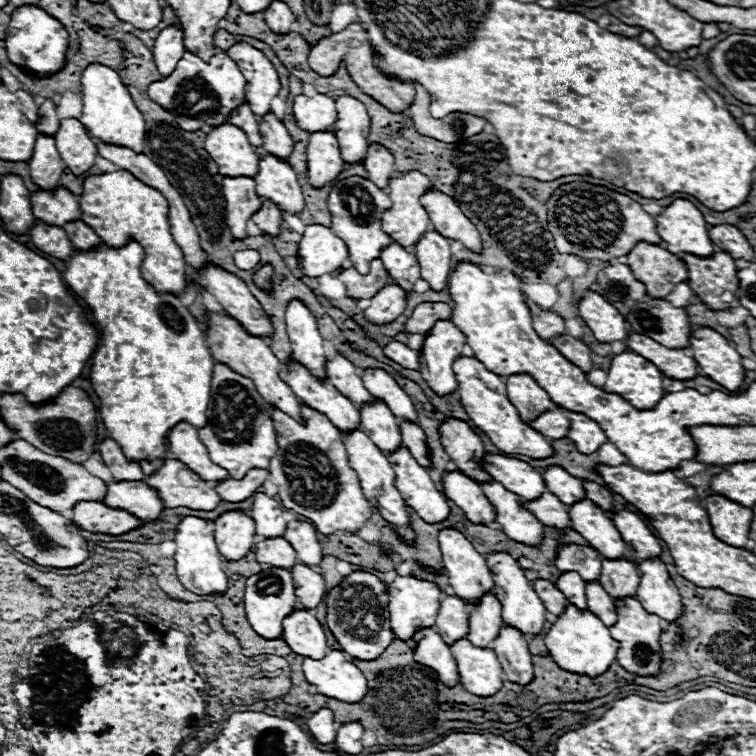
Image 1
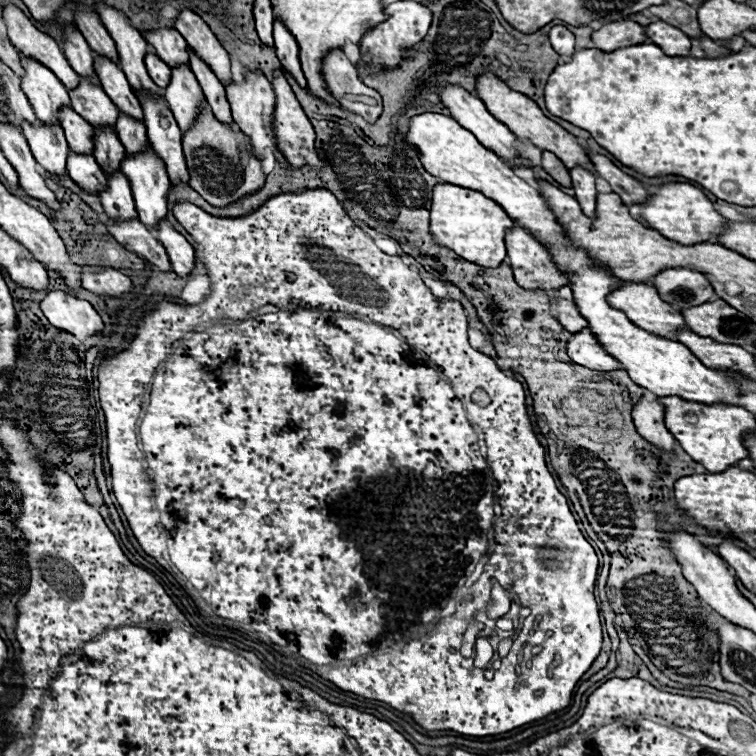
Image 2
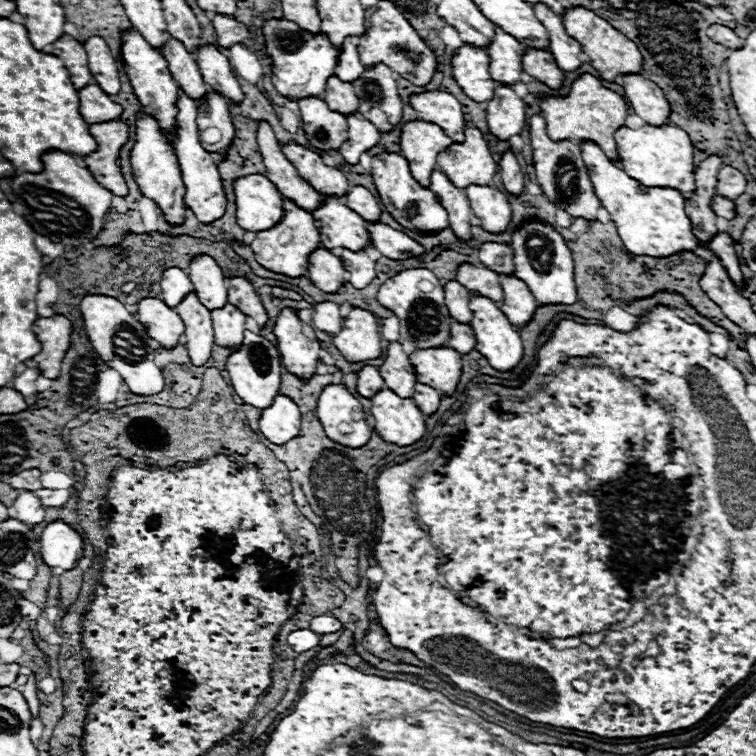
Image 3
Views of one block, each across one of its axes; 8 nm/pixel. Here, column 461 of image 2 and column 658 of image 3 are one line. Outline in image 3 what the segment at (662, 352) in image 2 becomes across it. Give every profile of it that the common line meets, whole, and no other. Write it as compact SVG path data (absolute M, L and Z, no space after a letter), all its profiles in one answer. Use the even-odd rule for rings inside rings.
M644 124L636 130L622 126L616 130L614 136L620 166L624 168L624 172L628 172L628 176L648 186L668 186L680 192L694 190L694 146L690 142L690 136L682 128L676 128L672 124Z

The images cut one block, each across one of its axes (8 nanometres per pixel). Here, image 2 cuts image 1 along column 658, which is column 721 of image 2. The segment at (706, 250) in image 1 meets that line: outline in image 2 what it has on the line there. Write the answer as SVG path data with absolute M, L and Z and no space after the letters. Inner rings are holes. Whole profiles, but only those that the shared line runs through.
M664 184L656 194L652 194L642 206L644 220L658 230L662 236L668 236L670 240L676 240L680 244L702 244L716 240L714 236L720 236L724 232L728 220L720 216L720 212L714 208L714 202L708 198L708 194L692 184Z

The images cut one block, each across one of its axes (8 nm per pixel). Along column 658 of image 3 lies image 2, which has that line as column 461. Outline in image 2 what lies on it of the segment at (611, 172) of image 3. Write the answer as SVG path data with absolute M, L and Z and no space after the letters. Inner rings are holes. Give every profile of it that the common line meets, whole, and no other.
M436 184L432 192L430 228L434 240L454 250L460 258L484 268L496 268L506 258L504 238L508 228L512 228L512 220L494 200L486 198L482 192L460 188L454 184Z

